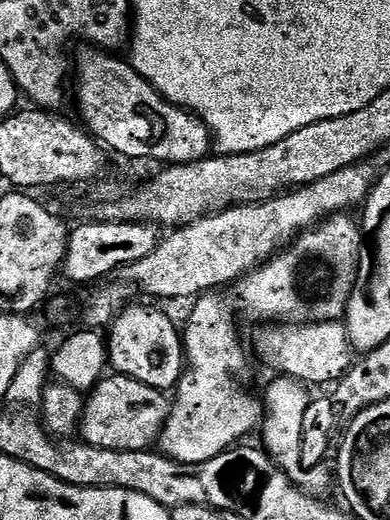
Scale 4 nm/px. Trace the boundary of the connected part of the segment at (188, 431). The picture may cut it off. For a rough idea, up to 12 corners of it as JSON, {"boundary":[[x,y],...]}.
{"boundary":[[333,214],[182,326],[159,453],[214,460],[261,429],[236,313],[339,322],[362,234]]}

